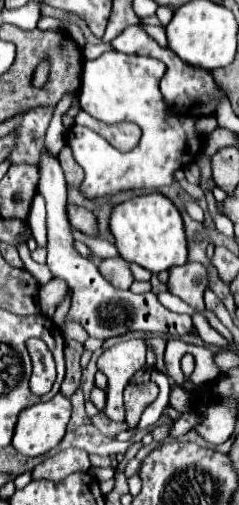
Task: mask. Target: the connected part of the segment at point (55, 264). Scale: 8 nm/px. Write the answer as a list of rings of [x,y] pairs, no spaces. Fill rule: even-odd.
[[[43,150],[39,160],[39,184],[37,192],[47,202],[47,266],[53,276],[63,278],[71,290],[71,310],[65,316],[65,322],[81,324],[89,336],[107,340],[113,336],[123,336],[127,332],[153,332],[153,334],[171,334],[171,336],[185,336],[193,328],[189,314],[177,314],[167,310],[153,292],[133,294],[129,290],[119,290],[111,286],[101,274],[93,260],[83,258],[73,248],[71,226],[67,220],[67,182],[61,170],[57,156]]]

